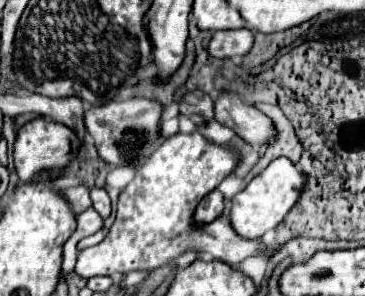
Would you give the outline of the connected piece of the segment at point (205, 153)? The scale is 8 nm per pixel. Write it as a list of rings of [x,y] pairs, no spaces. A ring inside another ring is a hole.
[[[177,133],[165,139],[155,153],[145,157],[135,179],[121,191],[117,217],[107,237],[99,245],[79,251],[75,271],[87,279],[95,275],[129,273],[135,269],[153,271],[179,259],[187,251],[195,251],[199,257],[211,255],[211,259],[223,263],[237,263],[249,255],[269,257],[273,253],[271,247],[261,247],[259,241],[239,237],[225,215],[219,215],[207,225],[193,223],[199,201],[219,187],[235,165],[235,153],[215,145],[201,133]]]

